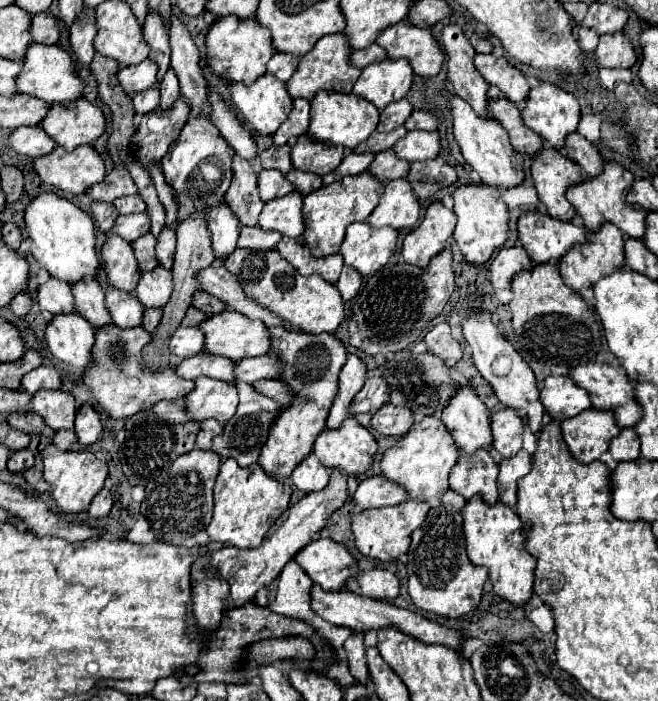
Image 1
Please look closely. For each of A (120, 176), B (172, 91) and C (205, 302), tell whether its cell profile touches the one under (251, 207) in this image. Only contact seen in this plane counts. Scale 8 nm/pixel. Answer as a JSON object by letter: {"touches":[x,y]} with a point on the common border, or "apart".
{"A":"apart","B":"apart","C":"apart"}

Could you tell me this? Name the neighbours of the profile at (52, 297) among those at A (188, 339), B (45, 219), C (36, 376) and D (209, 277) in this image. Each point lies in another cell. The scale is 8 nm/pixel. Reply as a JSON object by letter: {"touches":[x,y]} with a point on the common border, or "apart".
{"A":"apart","B":{"touches":[61,279]},"C":"apart","D":"apart"}

